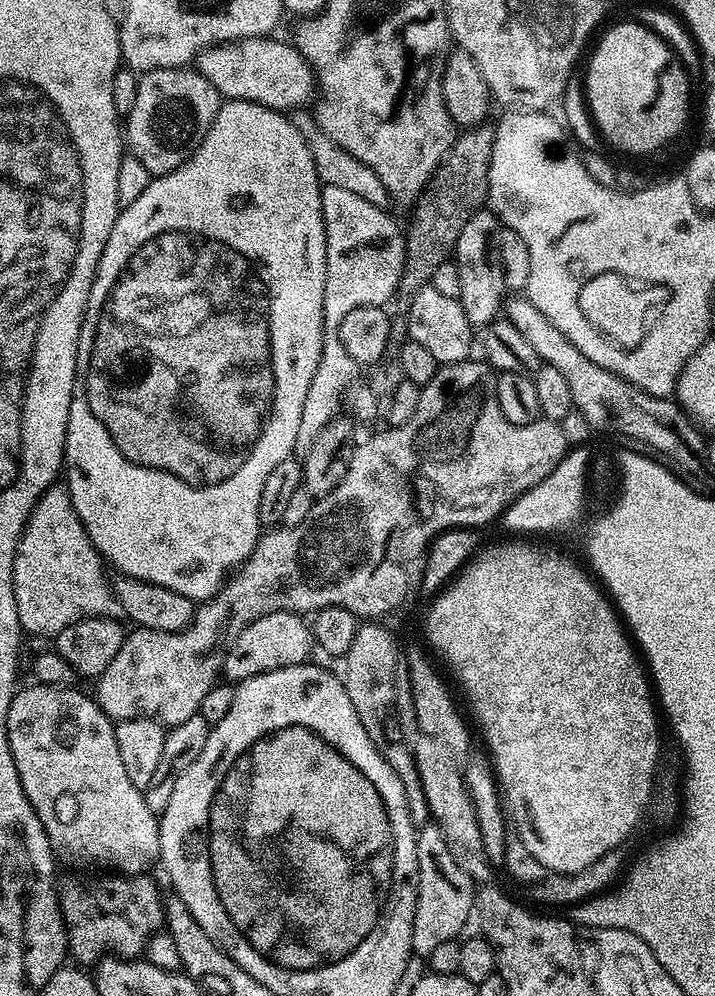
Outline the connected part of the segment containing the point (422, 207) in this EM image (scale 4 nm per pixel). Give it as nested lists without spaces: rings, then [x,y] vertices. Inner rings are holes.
[[[488,124],[461,131],[437,168],[432,180],[413,203],[410,228],[405,231],[402,278],[394,305],[399,311],[391,317],[390,339],[385,355],[394,358],[408,339],[408,312],[418,290],[427,287],[435,270],[455,253],[458,237],[466,222],[487,203],[490,158],[495,129]]]

